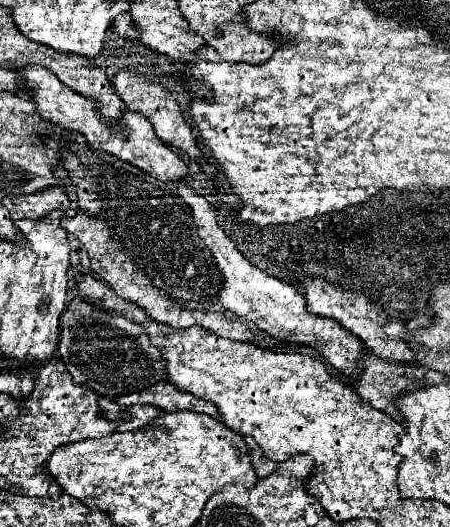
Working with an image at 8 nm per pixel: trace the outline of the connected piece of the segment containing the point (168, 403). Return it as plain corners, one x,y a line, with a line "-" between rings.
168,381
156,383
156,385
152,385
146,391
126,393
126,395
118,397
116,401
120,405
134,405
134,403
144,405
144,403
150,403
150,405
156,405
156,407
160,407
164,411
196,411
196,413
208,413
208,415
212,415
212,417
218,419
216,407
210,401
202,401
202,399
196,399
194,395
190,395
190,393
178,391

